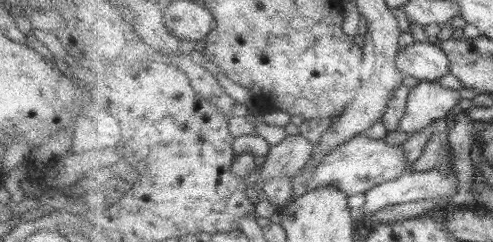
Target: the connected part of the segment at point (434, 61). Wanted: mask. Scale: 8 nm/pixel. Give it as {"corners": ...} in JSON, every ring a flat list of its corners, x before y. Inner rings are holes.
{"corners":[[415,42,410,46,400,46,396,64,399,71,421,82,435,82,435,79,449,73,449,57,439,48,438,42]]}

